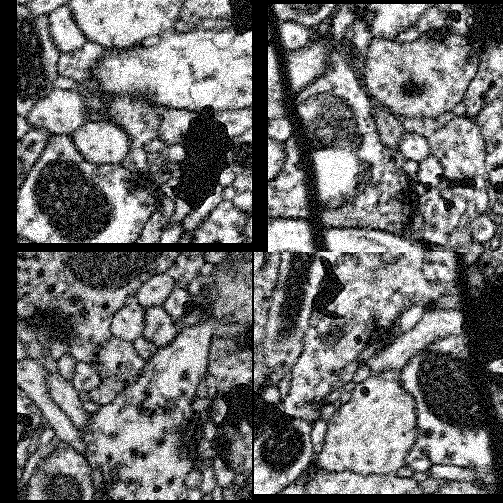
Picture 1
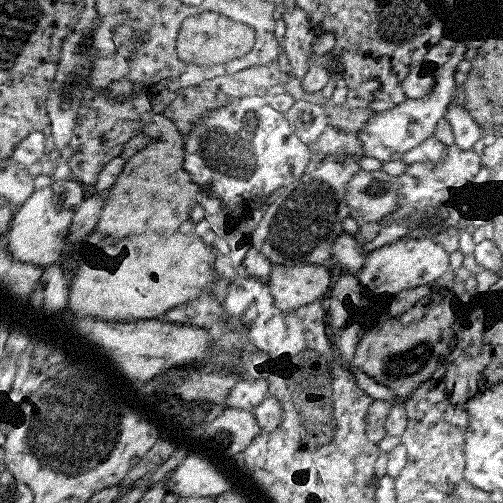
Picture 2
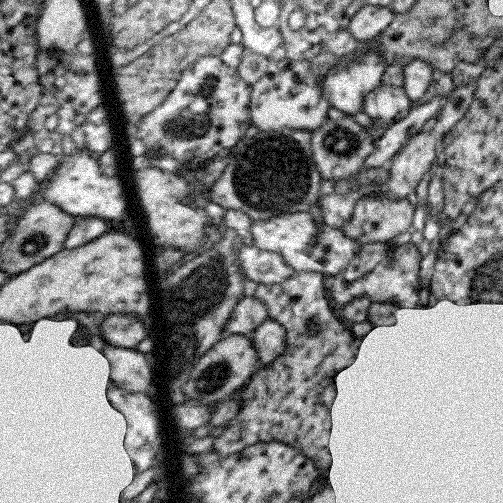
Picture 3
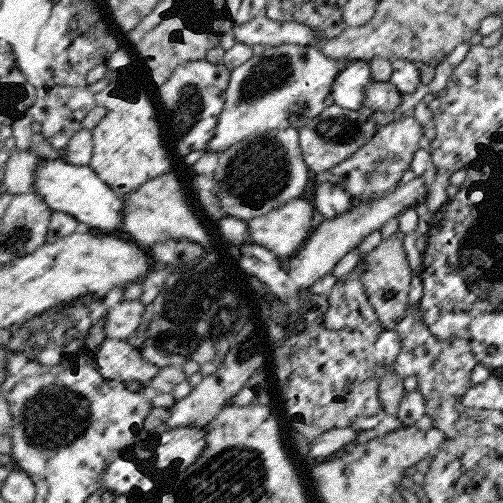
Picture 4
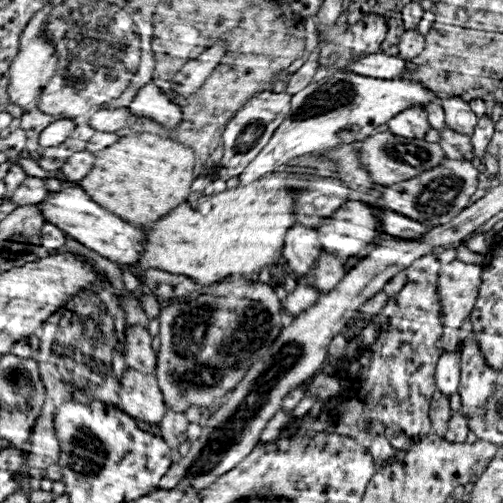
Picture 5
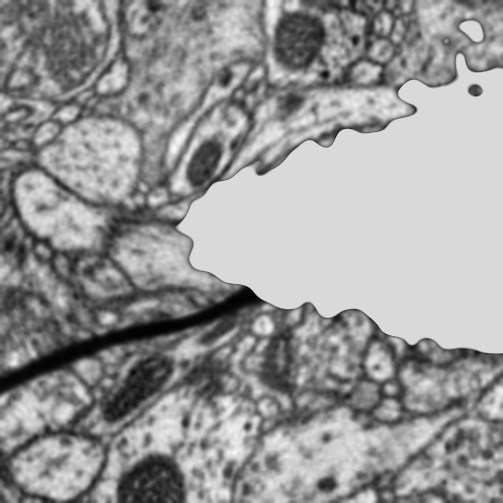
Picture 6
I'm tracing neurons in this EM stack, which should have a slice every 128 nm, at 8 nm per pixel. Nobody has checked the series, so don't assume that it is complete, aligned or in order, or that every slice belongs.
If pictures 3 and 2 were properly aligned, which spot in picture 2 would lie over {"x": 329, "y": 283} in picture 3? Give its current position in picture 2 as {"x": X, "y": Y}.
{"x": 323, "y": 320}

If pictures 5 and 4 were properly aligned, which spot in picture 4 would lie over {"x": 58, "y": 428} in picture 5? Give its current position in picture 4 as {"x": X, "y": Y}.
{"x": 26, "y": 398}

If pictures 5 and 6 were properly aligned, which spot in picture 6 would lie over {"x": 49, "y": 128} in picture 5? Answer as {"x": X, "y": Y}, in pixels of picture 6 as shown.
{"x": 16, "y": 107}

